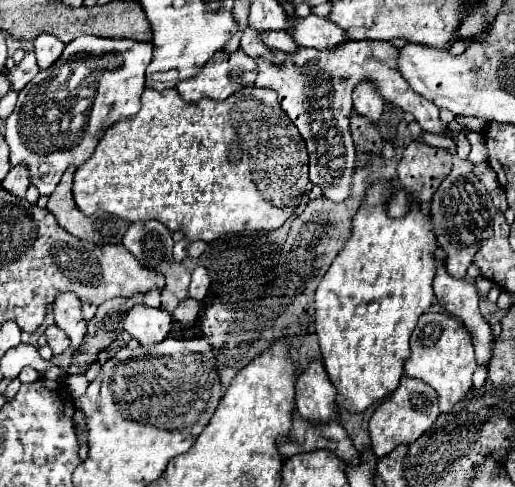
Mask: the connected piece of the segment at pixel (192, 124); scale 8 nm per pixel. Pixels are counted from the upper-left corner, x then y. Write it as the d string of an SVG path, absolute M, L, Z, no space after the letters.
M245 87L227 97L225 101L215 101L215 99L201 99L197 103L187 103L179 97L175 89L169 91L155 91L155 89L145 89L141 97L141 111L135 117L127 117L119 123L115 123L107 133L103 135L103 141L99 141L99 149L95 149L91 161L85 161L79 165L75 171L75 181L73 181L73 197L77 207L85 215L93 215L95 211L109 211L129 223L133 221L151 221L157 219L161 221L169 231L181 231L189 241L215 241L219 237L225 237L227 233L243 233L243 231L273 231L279 229L299 207L301 197L307 191L309 183L309 155L305 149L305 141L299 135L297 127L293 125L291 119L287 119L287 113L281 109L277 93L273 89L263 89L263 87Z

